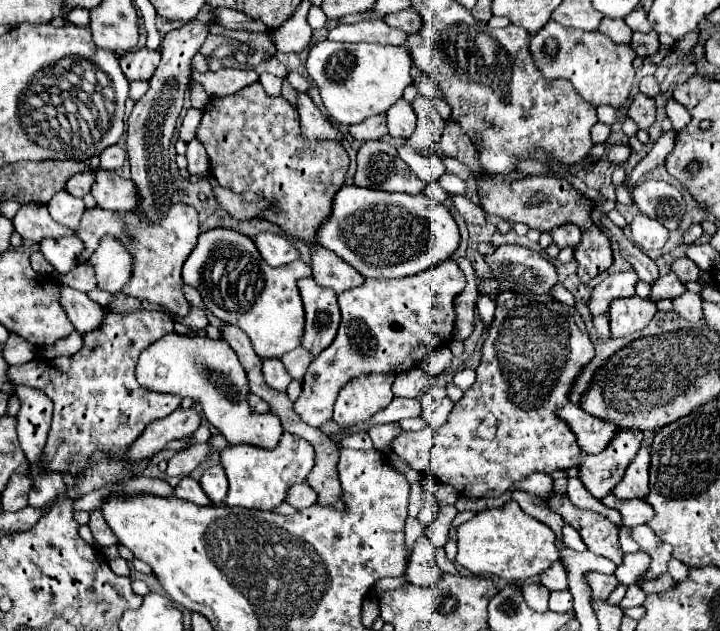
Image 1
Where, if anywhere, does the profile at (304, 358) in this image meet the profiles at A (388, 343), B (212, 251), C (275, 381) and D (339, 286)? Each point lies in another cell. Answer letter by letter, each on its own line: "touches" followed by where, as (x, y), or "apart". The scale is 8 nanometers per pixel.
A: touches (306, 370)
B: touches (289, 351)
C: touches (285, 369)
D: apart

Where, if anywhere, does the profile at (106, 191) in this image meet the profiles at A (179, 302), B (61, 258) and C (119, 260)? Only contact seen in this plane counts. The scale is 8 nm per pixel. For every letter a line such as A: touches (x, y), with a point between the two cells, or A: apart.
A: touches (115, 210)
B: apart
C: apart

